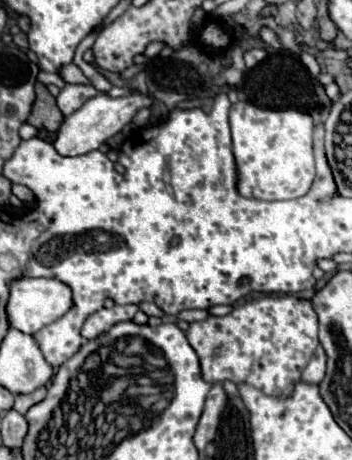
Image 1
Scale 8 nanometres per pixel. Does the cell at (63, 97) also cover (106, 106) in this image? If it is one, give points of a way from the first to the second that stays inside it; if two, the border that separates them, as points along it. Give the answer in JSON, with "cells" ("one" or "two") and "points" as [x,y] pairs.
{"cells":"two","points":[[64,118],[67,118],[69,115],[75,113],[77,109],[80,109],[85,104],[85,101],[88,101],[89,99],[96,97],[98,93]]}

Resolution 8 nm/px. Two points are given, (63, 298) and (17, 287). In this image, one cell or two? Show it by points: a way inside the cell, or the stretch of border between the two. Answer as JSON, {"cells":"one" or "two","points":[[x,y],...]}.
{"cells":"one","points":[[21,299]]}

